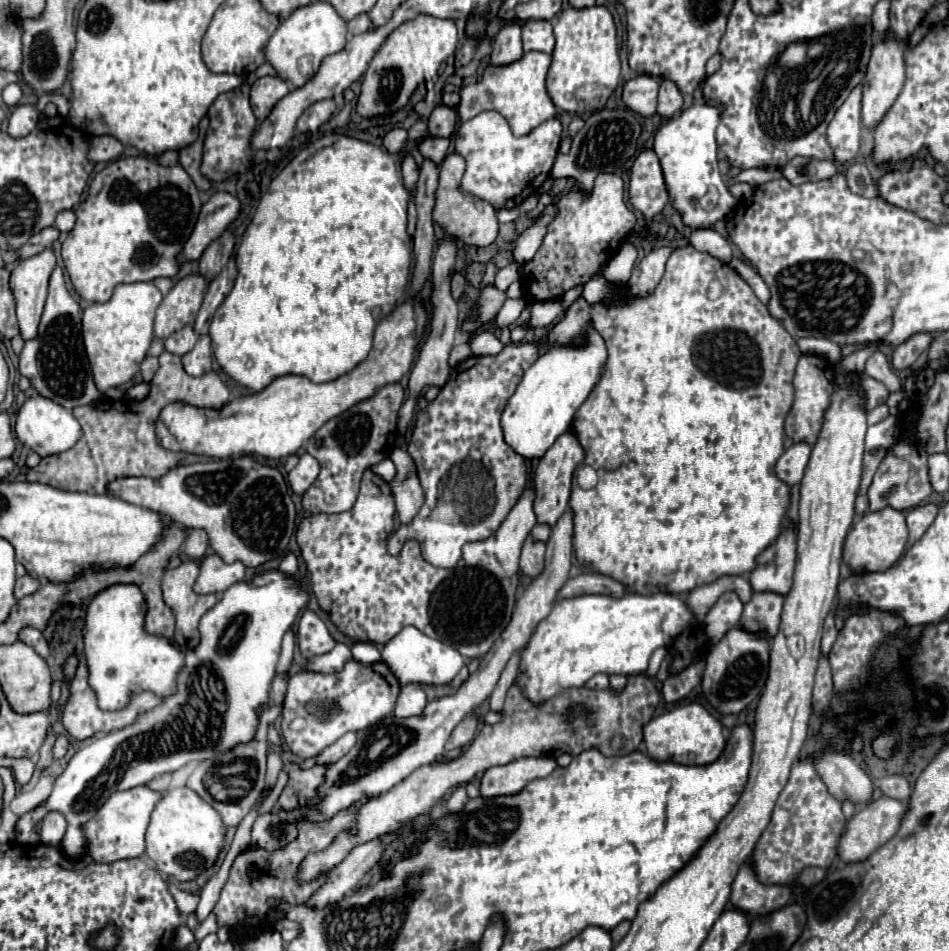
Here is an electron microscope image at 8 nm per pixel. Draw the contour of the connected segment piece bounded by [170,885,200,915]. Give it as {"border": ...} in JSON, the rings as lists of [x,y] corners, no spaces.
{"border":[[[170,885],[170,893],[174,895],[176,905],[178,905],[178,909],[180,909],[184,915],[190,915],[190,913],[196,909],[198,901],[200,901],[200,895],[192,895],[192,893],[188,893],[188,891],[180,891],[176,885]]]}

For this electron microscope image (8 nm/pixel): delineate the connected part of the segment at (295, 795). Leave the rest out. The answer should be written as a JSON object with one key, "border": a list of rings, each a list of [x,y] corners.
{"border":[[[284,765],[290,779],[286,789],[282,791],[278,799],[278,807],[282,809],[294,809],[298,805],[306,805],[310,801],[318,801],[318,785],[324,783],[324,771],[328,765],[314,765],[312,769],[300,769],[298,765]]]}

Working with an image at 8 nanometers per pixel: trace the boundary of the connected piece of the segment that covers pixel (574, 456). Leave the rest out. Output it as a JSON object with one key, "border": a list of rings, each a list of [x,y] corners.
{"border":[[[572,431],[562,433],[556,443],[542,455],[536,473],[534,473],[534,489],[536,489],[536,499],[534,499],[534,511],[538,515],[538,523],[556,523],[560,515],[568,509],[568,499],[570,499],[570,485],[572,485],[572,475],[574,469],[584,461],[584,449],[576,435]]]}

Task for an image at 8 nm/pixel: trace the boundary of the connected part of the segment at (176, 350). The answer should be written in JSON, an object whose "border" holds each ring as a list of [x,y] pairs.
{"border":[[[188,325],[188,327],[182,327],[180,331],[172,333],[164,343],[166,343],[166,351],[182,357],[182,355],[186,355],[186,353],[194,347],[196,341],[198,341],[198,335],[196,335],[194,329]]]}

